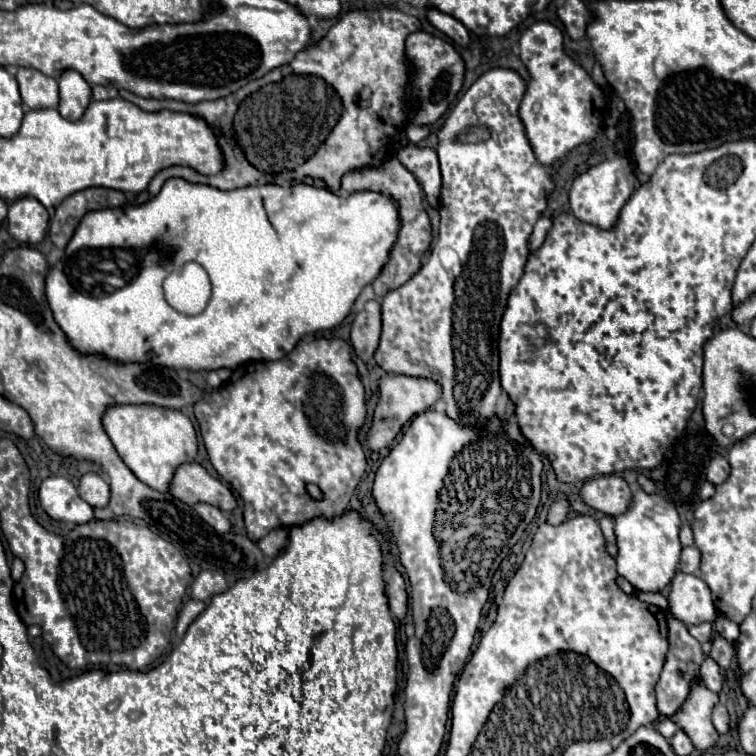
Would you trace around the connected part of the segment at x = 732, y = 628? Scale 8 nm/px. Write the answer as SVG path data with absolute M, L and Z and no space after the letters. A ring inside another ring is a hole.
M719 616L719 618L715 620L715 630L717 630L723 638L727 638L729 642L737 640L737 636L739 636L739 626L737 626L735 622L731 622L729 618L725 618L725 616Z

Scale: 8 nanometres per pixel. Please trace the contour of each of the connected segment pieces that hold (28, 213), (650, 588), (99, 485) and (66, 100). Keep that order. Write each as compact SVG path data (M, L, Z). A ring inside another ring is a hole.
M21 198L9 204L9 234L25 244L37 244L45 238L49 214L39 200Z
M637 488L629 508L613 520L617 538L615 560L619 576L627 578L639 592L661 592L667 586L667 582L671 582L671 578L675 576L677 562L681 556L681 516L677 514L675 506L657 492L647 494L645 490Z
M85 474L79 482L79 496L93 508L105 508L109 504L109 484L99 474Z
M65 70L59 78L59 114L67 120L79 120L91 102L91 88L79 72Z

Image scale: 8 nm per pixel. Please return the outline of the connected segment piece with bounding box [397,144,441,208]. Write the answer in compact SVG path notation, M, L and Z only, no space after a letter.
M407 144L397 156L417 176L417 182L425 190L429 204L437 208L439 192L441 192L441 172L439 172L439 160L435 150L415 148Z

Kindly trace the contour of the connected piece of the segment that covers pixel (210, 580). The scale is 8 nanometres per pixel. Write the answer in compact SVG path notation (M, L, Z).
M203 570L191 584L191 596L195 600L203 600L203 602L209 602L211 596L221 594L225 590L227 590L225 578L213 570Z

